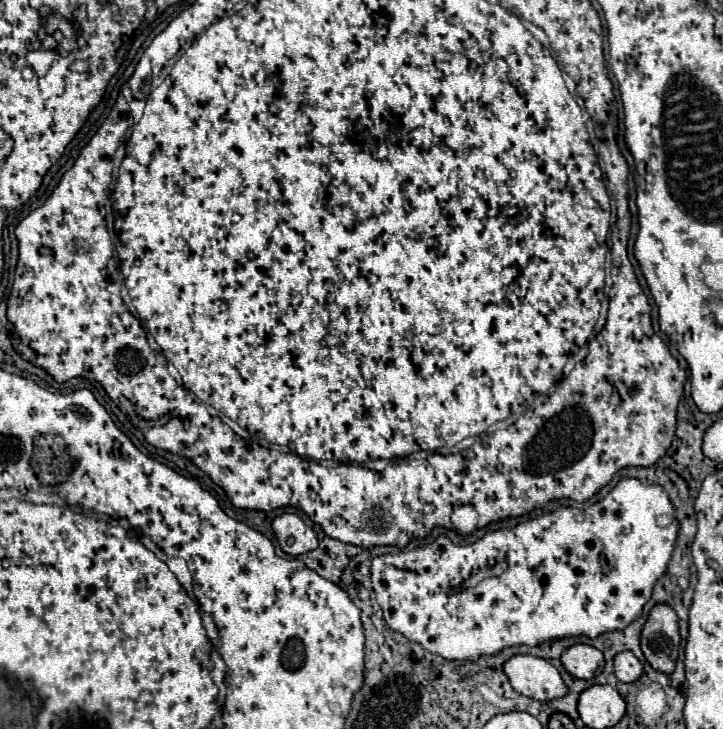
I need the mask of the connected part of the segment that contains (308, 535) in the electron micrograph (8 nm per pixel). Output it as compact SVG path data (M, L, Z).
M297 514L277 516L273 520L273 530L285 554L299 556L299 554L305 554L317 548L315 532Z

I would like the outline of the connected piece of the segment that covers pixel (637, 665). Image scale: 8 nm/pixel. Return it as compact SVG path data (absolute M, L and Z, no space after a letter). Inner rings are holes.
M621 652L615 658L615 676L619 682L635 682L643 674L643 664L631 654L631 652Z

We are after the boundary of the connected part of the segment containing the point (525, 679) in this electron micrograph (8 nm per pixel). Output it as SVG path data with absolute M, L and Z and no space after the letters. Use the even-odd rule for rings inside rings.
M513 656L503 666L503 670L509 676L513 690L527 698L549 702L555 698L563 698L569 692L557 668L537 656Z

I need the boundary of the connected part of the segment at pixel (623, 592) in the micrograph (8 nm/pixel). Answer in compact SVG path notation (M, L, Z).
M621 478L619 484L599 502L587 506L587 508L573 508L573 506L559 506L557 510L549 514L535 516L527 522L521 522L513 528L499 528L495 532L487 532L481 540L475 544L465 544L457 546L453 544L447 536L439 536L427 546L415 548L415 550L403 550L397 554L383 554L373 558L371 564L371 584L375 598L379 606L383 608L383 618L387 626L395 632L401 632L407 640L421 644L425 650L439 654L445 660L471 660L475 662L481 656L493 656L499 654L503 648L509 646L537 646L549 640L563 640L571 636L587 636L587 638L597 638L605 632L613 630L625 630L633 620L637 620L643 612L643 606L651 598L655 582L667 572L667 564L671 560L675 542L679 536L679 522L675 520L673 524L673 504L659 484L643 484L637 478Z

